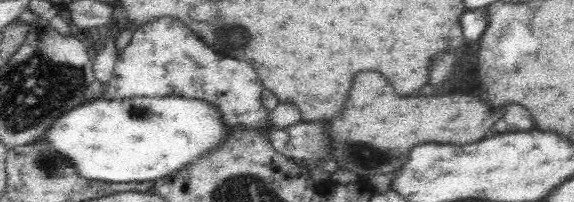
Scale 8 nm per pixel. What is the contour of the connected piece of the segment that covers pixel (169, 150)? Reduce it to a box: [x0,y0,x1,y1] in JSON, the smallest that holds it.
[37,96,227,184]

